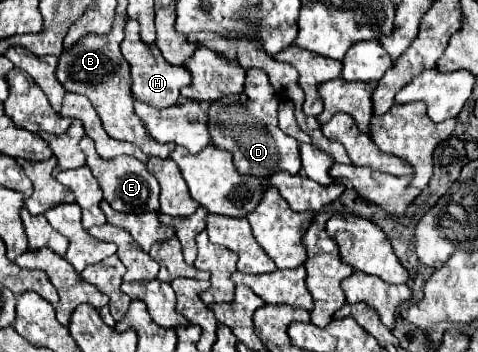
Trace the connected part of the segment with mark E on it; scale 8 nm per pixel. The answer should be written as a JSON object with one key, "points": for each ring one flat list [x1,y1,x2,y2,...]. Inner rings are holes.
{"points":[[83,137,79,147,85,151,87,165,93,171,93,177,99,181,99,185,105,193,105,201,113,209,117,209,121,213,147,213,147,211,157,211,159,209,159,183,147,171,145,163,141,163,135,157,129,157,129,155,119,155,115,159,105,161,97,155,91,137]]}

